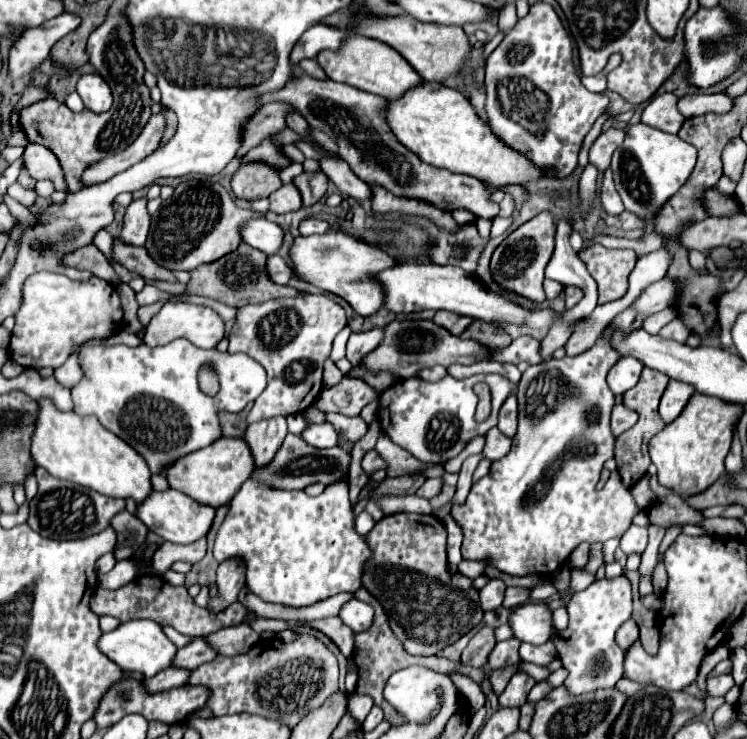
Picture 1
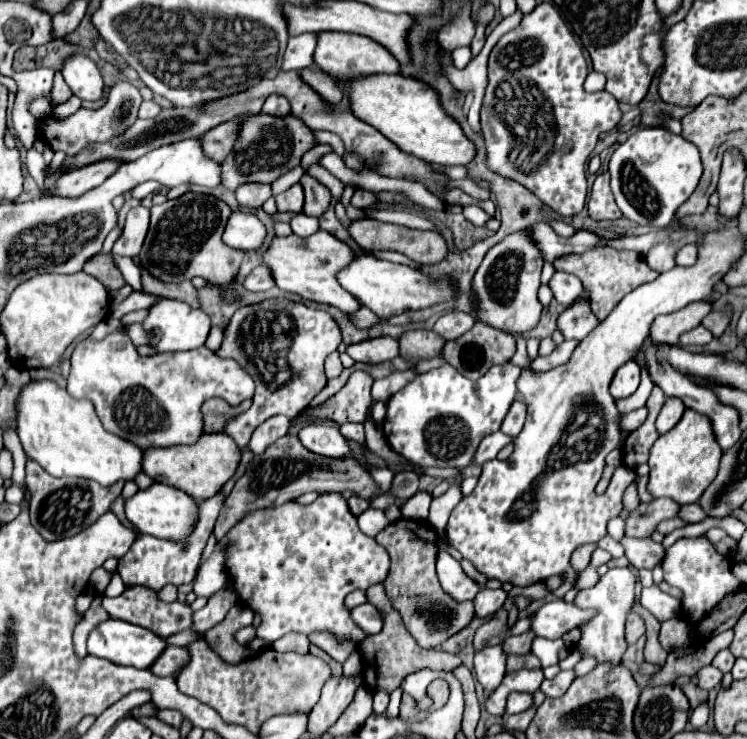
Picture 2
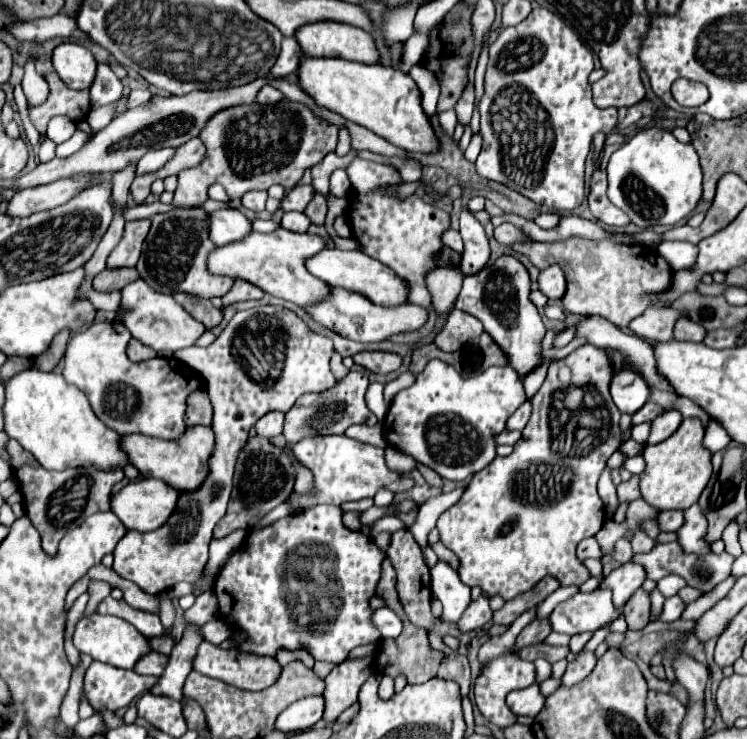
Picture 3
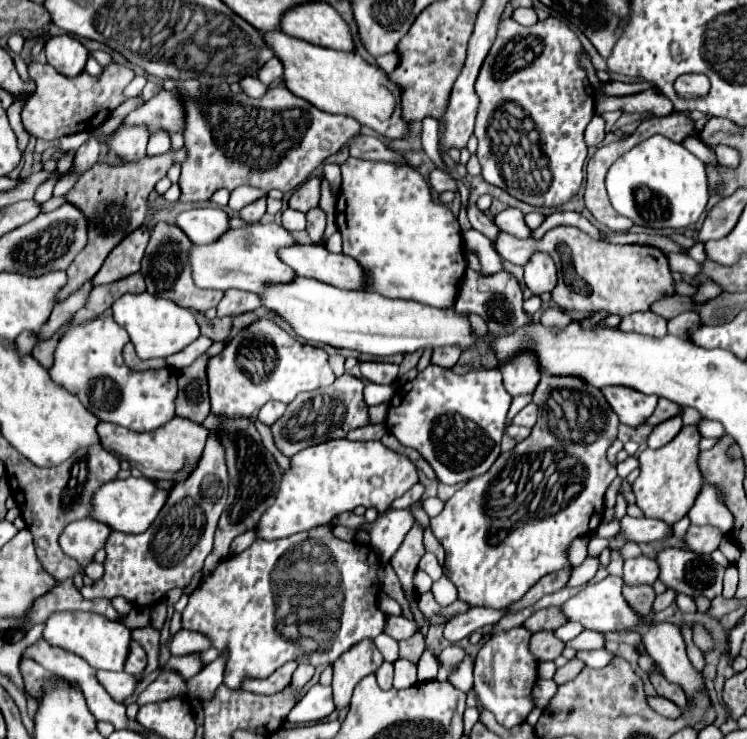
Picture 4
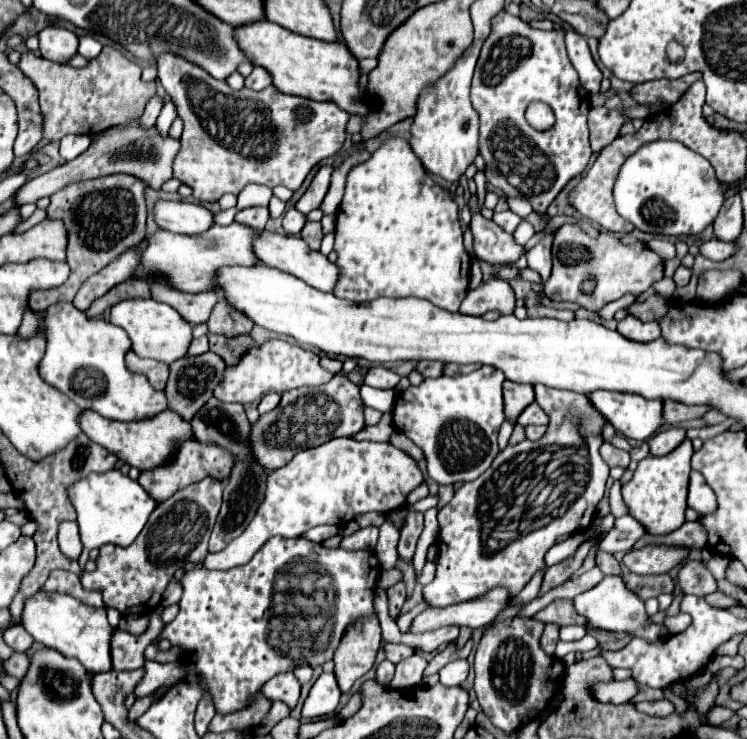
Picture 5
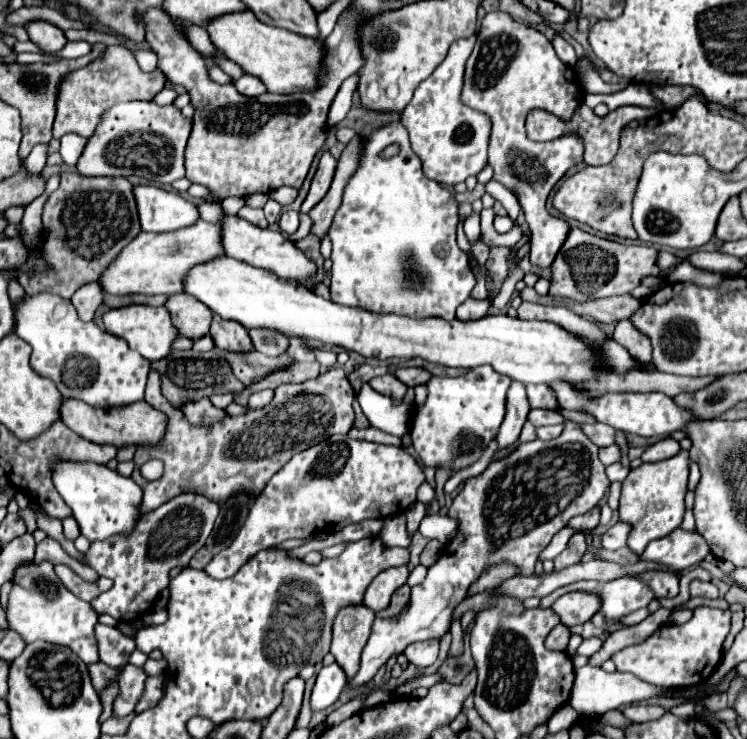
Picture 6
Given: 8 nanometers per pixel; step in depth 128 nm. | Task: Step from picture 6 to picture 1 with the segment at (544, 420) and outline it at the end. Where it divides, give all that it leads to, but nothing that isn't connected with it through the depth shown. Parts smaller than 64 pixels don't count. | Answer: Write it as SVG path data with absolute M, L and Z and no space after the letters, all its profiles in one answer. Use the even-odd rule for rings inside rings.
M508 396L506 402L502 404L500 412L498 412L498 430L506 436L514 436L516 432L516 424L518 424L518 418L516 418L516 396Z

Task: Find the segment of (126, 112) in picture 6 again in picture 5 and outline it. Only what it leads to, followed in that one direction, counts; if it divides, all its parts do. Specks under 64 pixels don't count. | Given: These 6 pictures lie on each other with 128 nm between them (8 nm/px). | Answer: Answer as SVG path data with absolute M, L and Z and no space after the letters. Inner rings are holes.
M138 120L136 122L128 122L128 128L124 132L112 132L112 136L104 136L98 138L96 142L90 144L90 148L80 154L78 158L74 158L72 162L66 162L58 168L52 168L46 174L34 176L30 180L26 180L24 186L20 186L12 200L16 206L28 204L28 202L36 202L44 196L52 196L54 192L62 190L64 186L72 184L72 182L80 182L80 180L92 180L98 176L108 176L108 174L132 174L132 176L140 176L142 180L146 180L146 184L154 190L158 190L166 180L172 178L172 162L174 156L180 148L178 140L172 138L160 138L160 134L156 132L156 128L150 128L148 132L138 128Z

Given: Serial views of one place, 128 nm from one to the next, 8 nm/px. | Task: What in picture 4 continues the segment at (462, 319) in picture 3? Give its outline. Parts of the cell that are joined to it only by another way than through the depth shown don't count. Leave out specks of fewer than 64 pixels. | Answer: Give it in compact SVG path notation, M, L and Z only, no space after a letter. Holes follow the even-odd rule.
M470 314L470 316L468 316L468 322L470 322L470 326L472 326L472 332L474 332L474 336L476 336L476 338L480 338L480 336L484 336L484 334L488 332L488 328L486 328L486 322L484 322L480 316L476 316L476 314ZM456 344L456 346L444 346L444 348L434 348L434 354L432 354L432 364L440 364L444 368L452 368L456 364L456 360L460 358L462 354L462 348Z

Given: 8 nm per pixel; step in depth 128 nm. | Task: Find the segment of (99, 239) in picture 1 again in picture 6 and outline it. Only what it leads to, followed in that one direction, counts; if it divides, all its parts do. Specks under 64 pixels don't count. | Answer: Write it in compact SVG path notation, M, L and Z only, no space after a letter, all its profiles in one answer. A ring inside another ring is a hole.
M132 304L124 308L114 308L114 310L108 310L102 320L108 332L126 338L128 346L140 352L150 362L166 358L172 352L172 342L178 338L178 328L172 324L170 312L164 306L154 308L154 306L144 306L144 304Z

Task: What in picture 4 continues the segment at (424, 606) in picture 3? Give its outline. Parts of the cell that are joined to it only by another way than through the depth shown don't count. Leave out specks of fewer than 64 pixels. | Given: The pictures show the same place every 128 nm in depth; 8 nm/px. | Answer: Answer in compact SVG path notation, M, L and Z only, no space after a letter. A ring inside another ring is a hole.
M412 526L410 532L406 534L402 546L396 550L396 554L392 556L390 564L406 592L408 600L416 600L416 588L414 588L414 574L418 570L418 562L424 554L424 544L422 544L422 528L420 526Z

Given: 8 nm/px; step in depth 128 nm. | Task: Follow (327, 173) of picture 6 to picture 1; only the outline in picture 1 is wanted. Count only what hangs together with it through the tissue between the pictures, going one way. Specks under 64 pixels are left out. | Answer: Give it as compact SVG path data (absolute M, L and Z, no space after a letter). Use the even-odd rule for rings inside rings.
M284 184L276 192L272 192L268 196L268 200L270 200L270 212L276 212L276 214L296 212L296 210L302 208L300 192L298 192L298 188L294 184Z

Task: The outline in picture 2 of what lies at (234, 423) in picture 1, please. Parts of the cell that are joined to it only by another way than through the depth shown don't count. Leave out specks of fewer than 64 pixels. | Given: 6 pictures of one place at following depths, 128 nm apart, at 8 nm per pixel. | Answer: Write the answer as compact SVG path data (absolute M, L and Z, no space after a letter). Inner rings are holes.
M210 398L208 402L204 402L204 432L212 434L212 432L224 432L228 420L236 418L238 414L246 412L250 408L250 400L246 400L240 408L230 408L228 404L224 404L224 400L220 398Z

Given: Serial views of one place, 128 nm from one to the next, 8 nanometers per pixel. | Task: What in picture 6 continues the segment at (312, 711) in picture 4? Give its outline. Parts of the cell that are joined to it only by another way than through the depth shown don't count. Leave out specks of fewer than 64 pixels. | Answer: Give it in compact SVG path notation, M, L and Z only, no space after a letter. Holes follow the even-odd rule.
M336 662L330 666L324 666L318 672L318 678L316 678L316 684L312 690L312 698L310 698L312 710L320 712L320 710L330 708L338 700L344 686L346 686L346 676L344 676L342 668Z

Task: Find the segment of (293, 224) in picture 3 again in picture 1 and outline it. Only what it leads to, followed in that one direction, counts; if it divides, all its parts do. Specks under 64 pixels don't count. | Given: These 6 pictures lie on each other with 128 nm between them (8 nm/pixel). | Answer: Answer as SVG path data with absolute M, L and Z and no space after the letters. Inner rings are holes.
M306 218L302 224L300 224L300 234L302 236L312 236L312 234L324 234L330 230L330 224L322 218Z

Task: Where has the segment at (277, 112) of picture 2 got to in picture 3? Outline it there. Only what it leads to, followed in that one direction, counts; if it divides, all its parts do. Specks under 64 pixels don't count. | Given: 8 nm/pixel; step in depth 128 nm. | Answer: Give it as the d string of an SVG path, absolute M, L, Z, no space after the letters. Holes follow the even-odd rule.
M266 86L266 88L262 88L262 92L258 94L256 102L258 102L258 104L278 104L282 98L284 98L284 94L282 94L278 88Z

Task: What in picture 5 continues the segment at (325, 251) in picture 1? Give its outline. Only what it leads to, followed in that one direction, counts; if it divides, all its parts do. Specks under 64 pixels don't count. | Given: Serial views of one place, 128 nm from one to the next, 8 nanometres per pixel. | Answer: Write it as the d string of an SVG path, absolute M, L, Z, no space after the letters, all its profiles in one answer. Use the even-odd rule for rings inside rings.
M238 222L230 226L212 226L208 232L200 236L180 236L166 230L158 230L148 238L148 248L142 254L142 266L136 270L136 276L148 278L152 274L164 274L174 288L184 292L216 290L216 276L220 268L262 264L254 252L254 240L260 234L260 230L254 230Z

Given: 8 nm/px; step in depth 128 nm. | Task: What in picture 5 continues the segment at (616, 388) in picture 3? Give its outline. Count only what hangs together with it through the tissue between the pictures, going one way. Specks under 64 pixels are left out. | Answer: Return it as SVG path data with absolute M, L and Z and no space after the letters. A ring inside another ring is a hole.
M592 392L596 410L626 438L648 440L662 426L662 400L644 400L624 392Z

